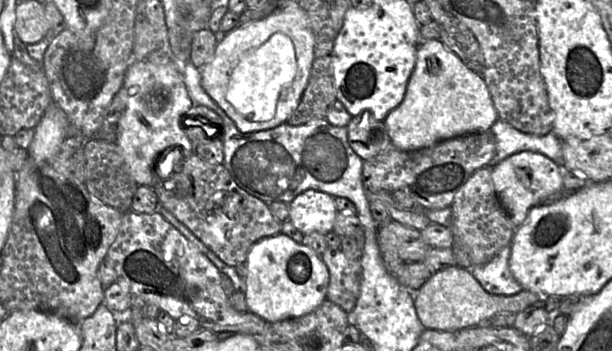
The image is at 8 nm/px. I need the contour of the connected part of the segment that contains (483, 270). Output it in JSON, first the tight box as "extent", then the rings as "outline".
{"extent":[469,246,524,296],"outline":[[[505,246],[488,262],[469,269],[489,294],[512,296],[524,290],[510,271],[510,252],[511,246]]]}

